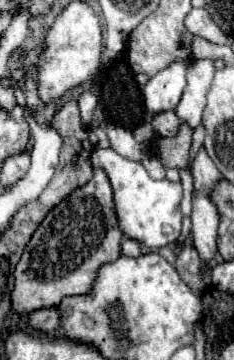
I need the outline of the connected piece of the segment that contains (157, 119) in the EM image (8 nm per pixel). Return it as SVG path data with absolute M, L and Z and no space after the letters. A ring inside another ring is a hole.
M173 110L159 112L151 118L151 126L155 128L155 132L159 136L173 136L173 132L177 132L179 124L181 124L181 118L177 118L177 114Z

